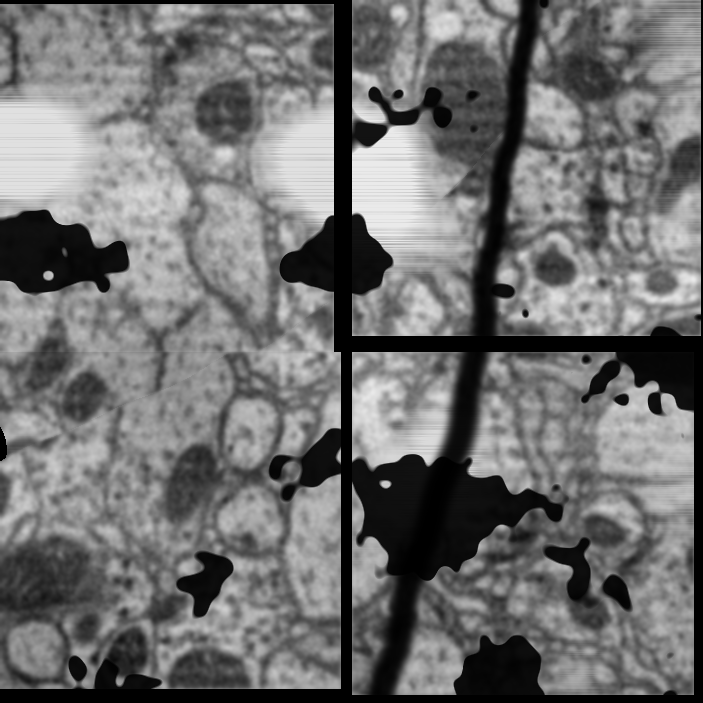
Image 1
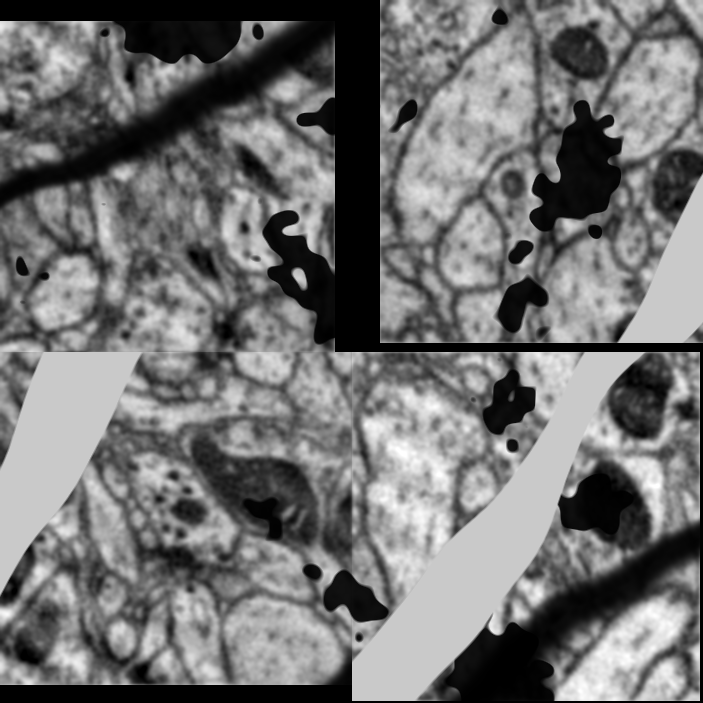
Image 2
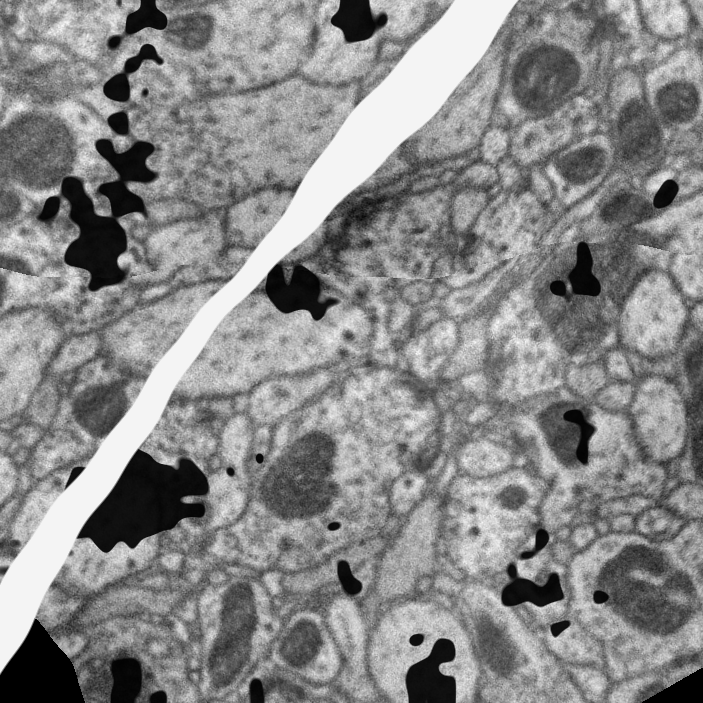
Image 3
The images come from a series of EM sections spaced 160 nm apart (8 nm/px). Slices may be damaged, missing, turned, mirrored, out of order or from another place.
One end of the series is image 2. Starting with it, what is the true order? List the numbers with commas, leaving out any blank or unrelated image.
2, 3, 1

